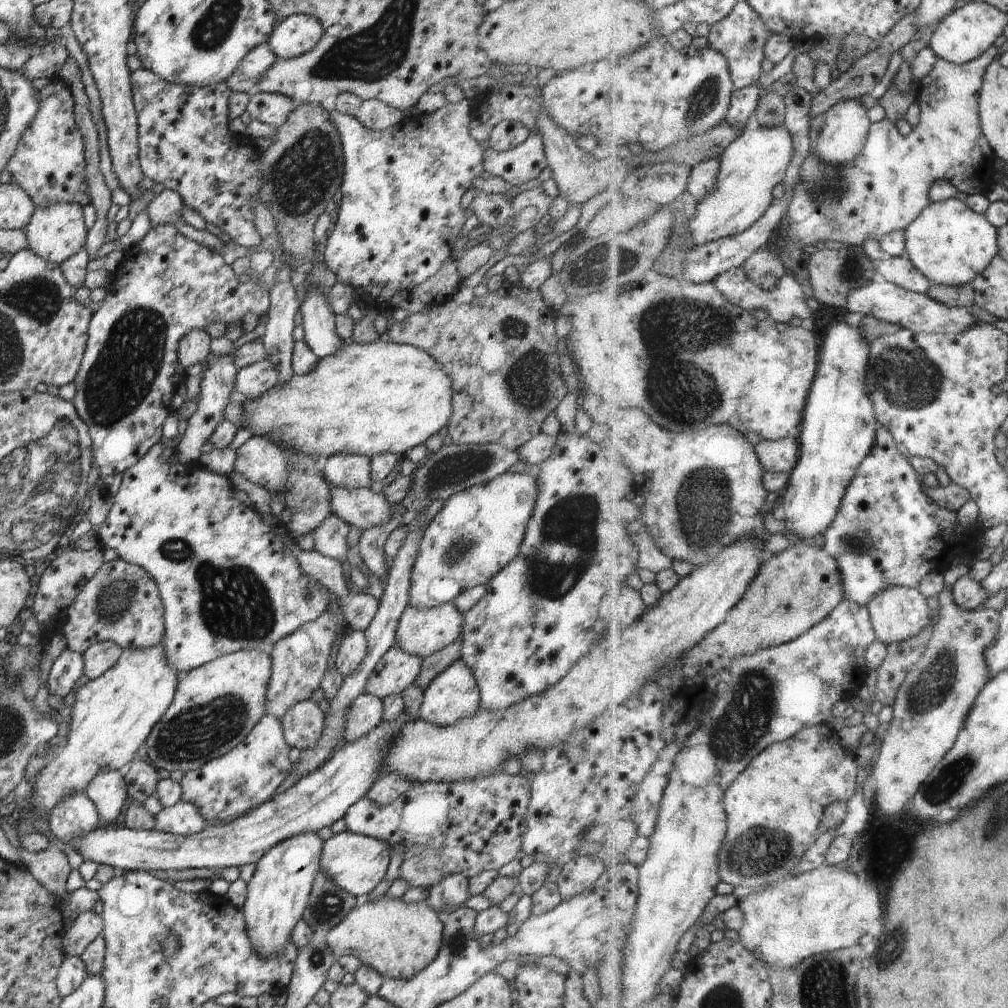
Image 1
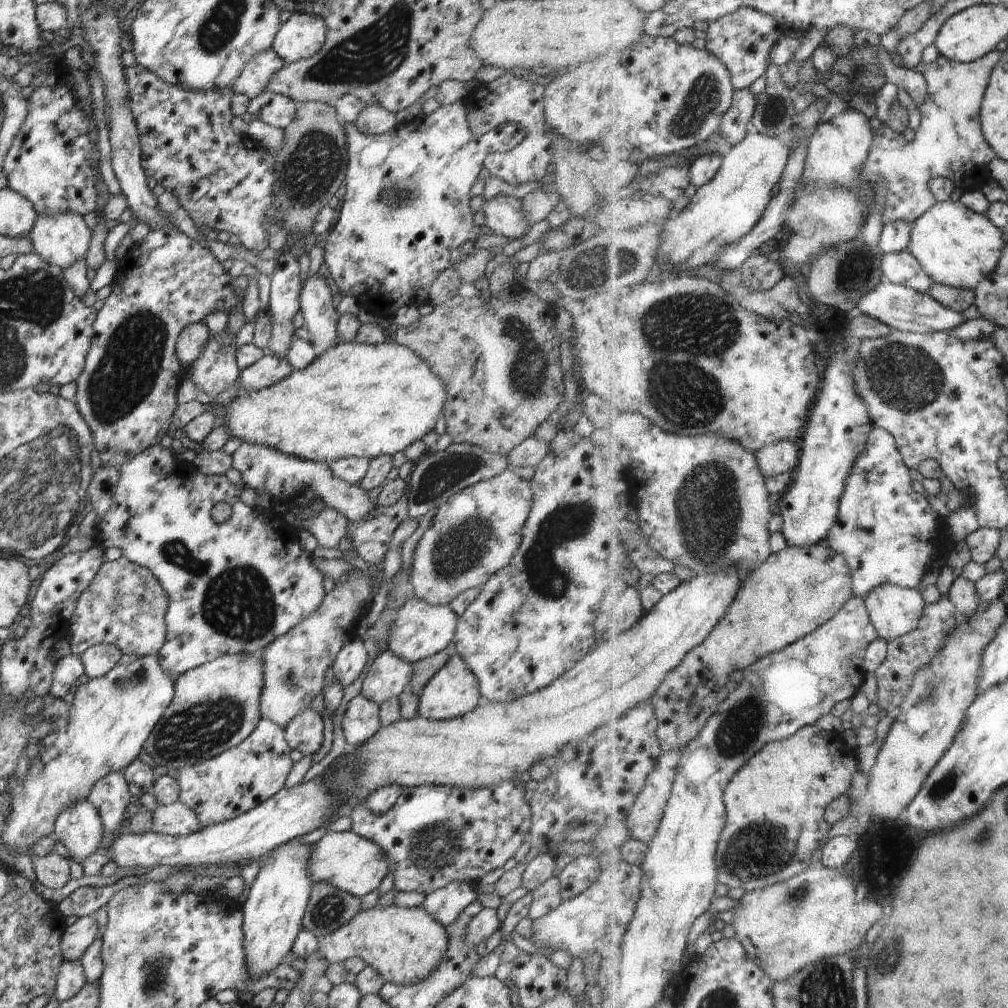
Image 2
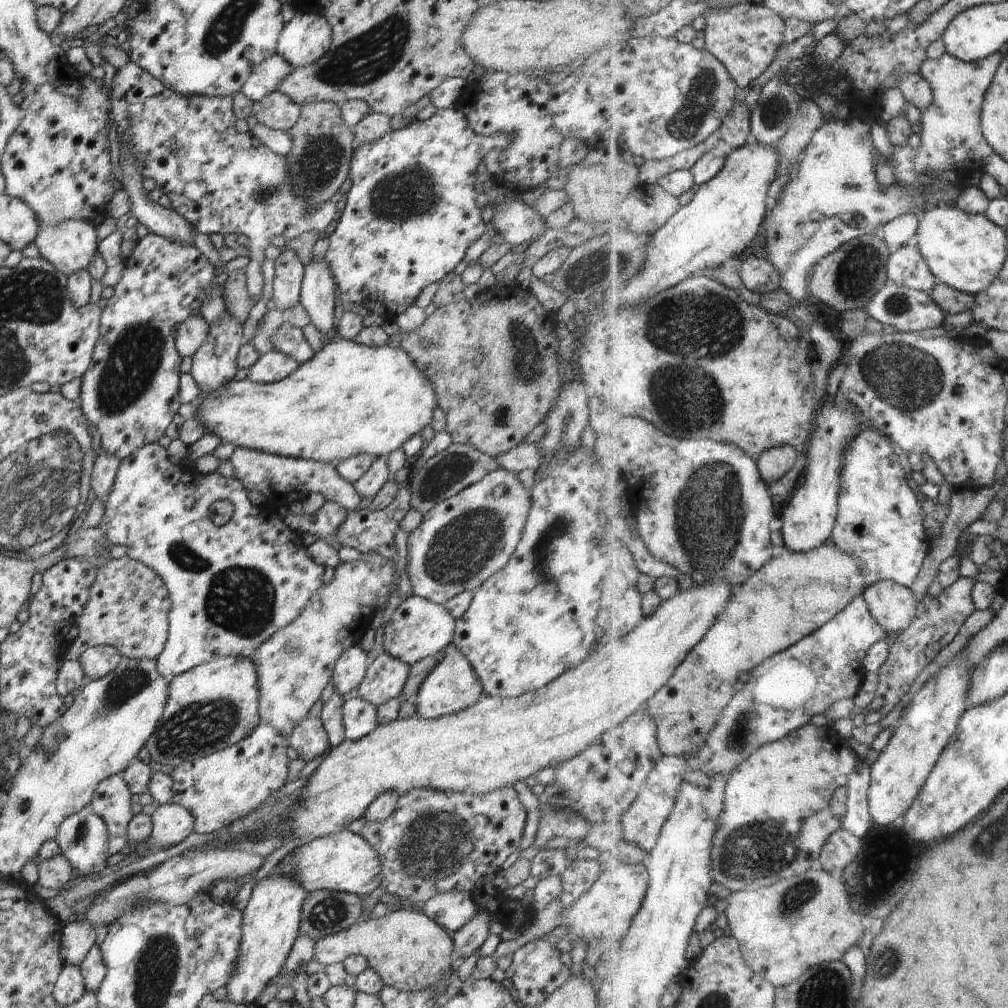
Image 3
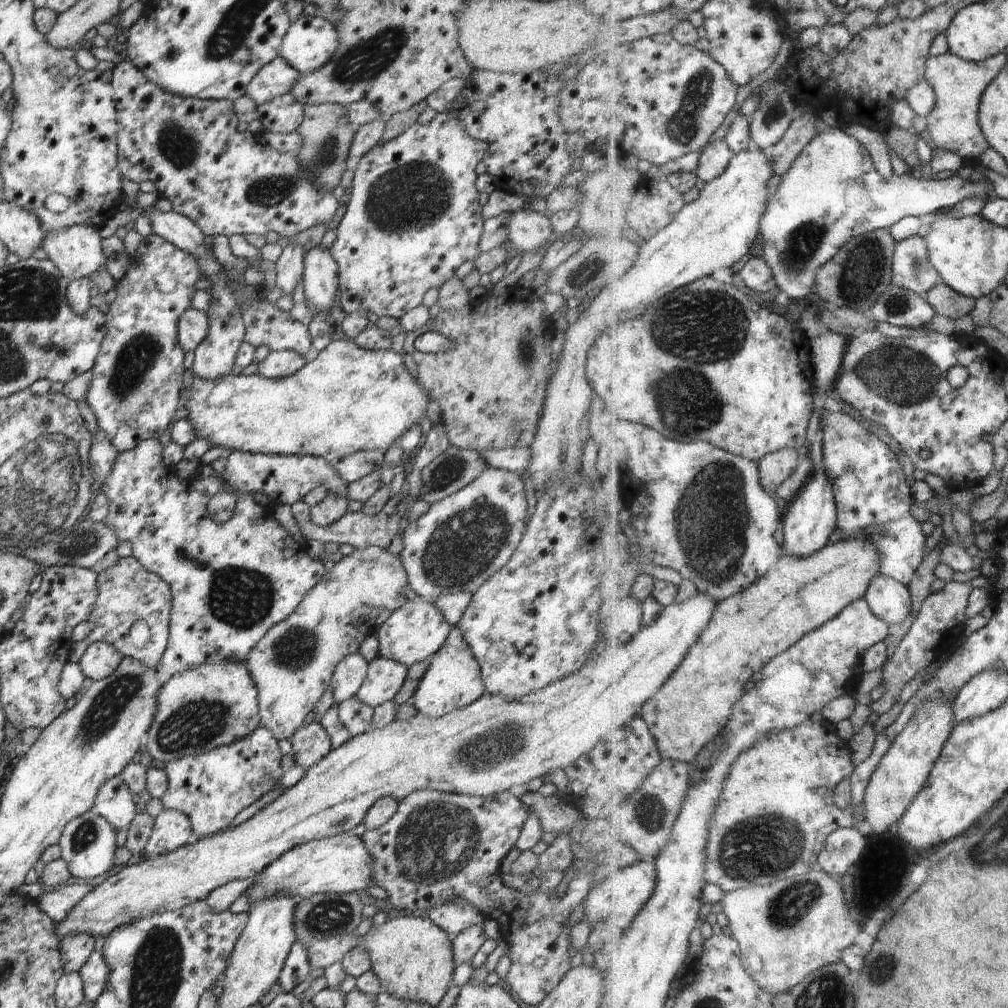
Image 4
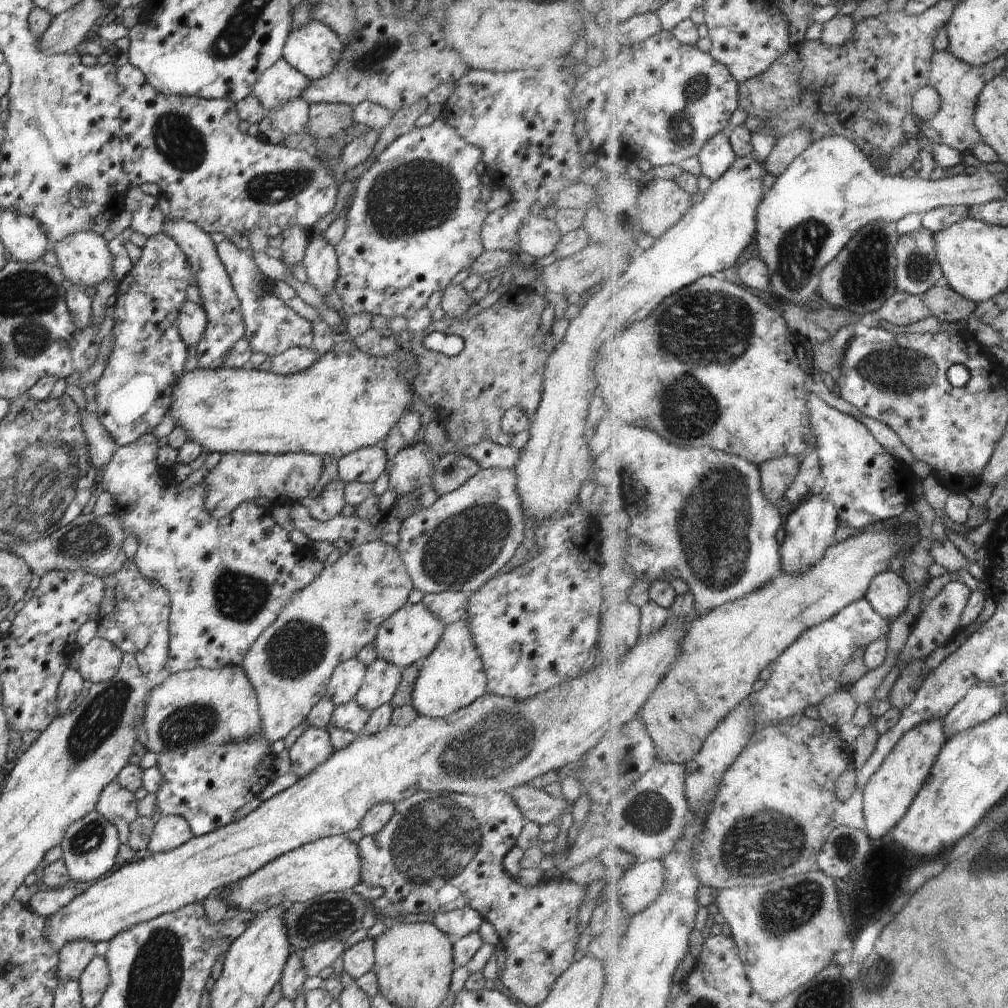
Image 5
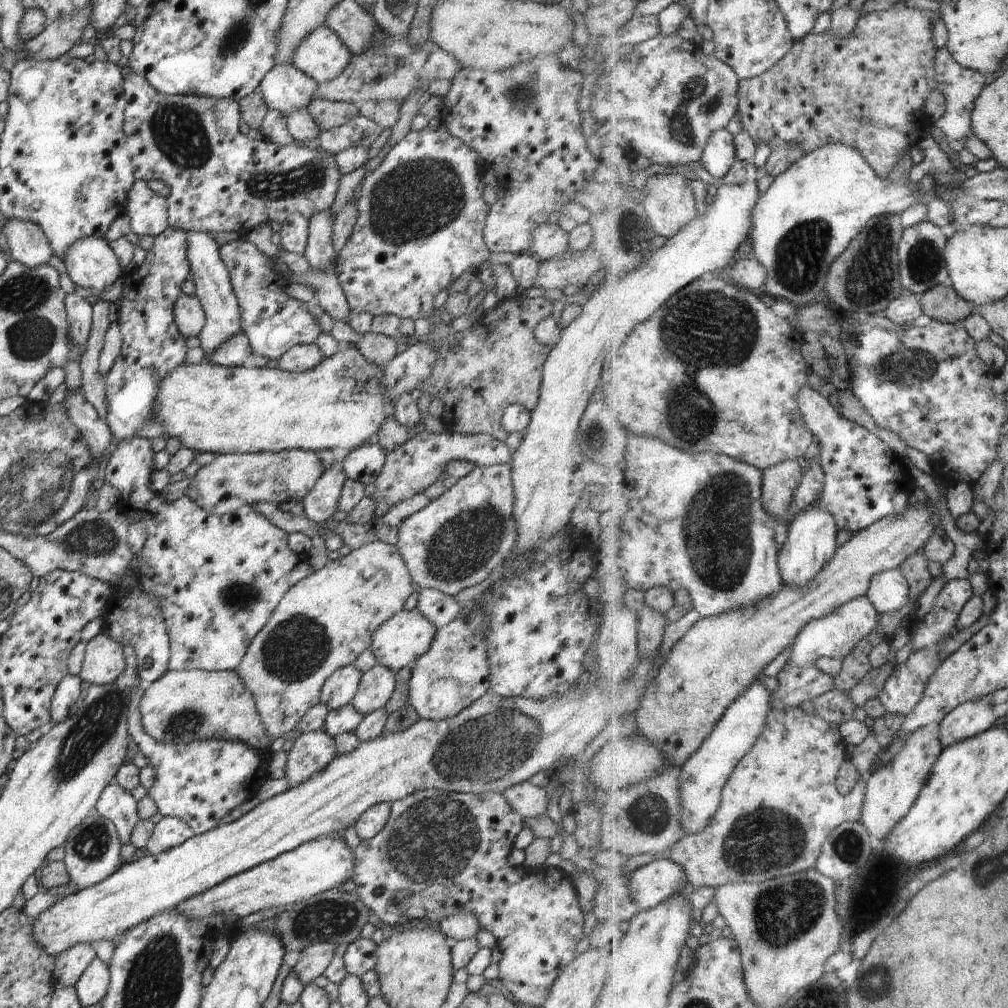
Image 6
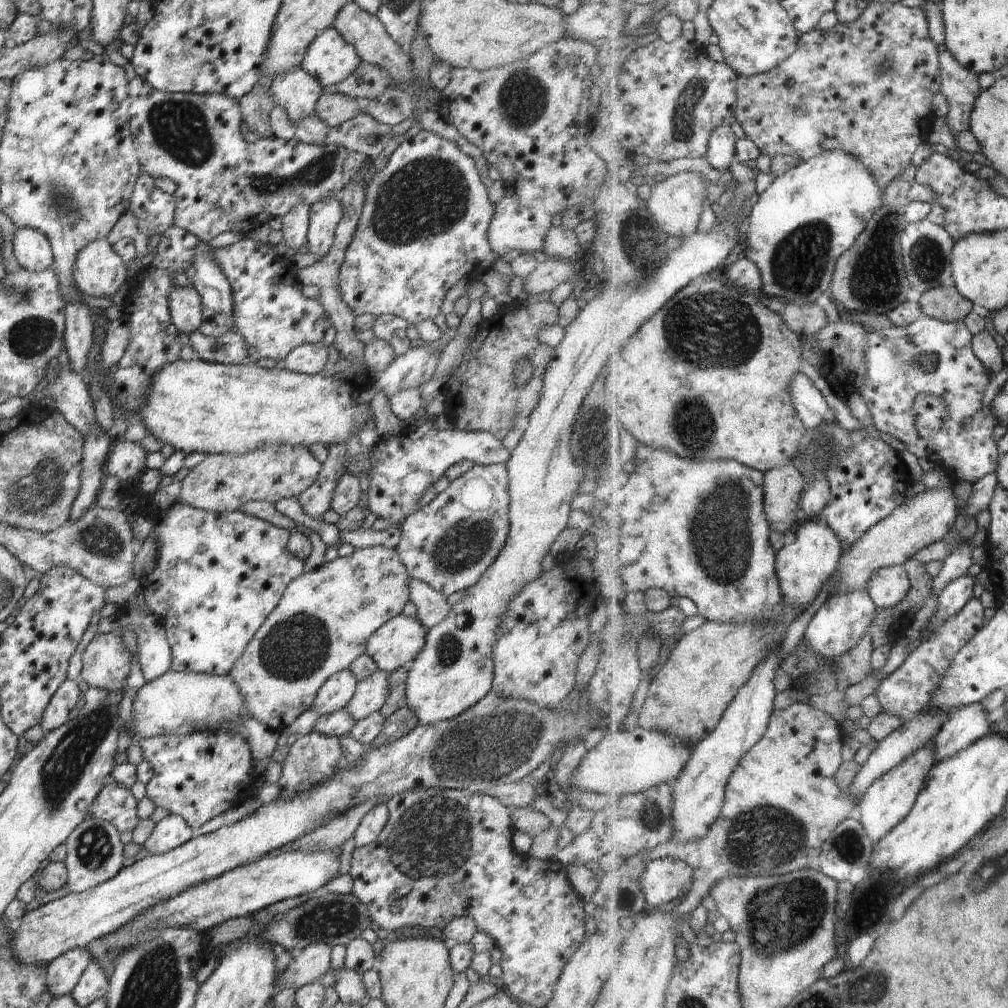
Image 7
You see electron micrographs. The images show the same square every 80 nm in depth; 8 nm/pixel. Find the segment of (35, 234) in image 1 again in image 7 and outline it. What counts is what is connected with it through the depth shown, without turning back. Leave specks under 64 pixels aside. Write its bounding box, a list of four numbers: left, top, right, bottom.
[73,239,132,298]

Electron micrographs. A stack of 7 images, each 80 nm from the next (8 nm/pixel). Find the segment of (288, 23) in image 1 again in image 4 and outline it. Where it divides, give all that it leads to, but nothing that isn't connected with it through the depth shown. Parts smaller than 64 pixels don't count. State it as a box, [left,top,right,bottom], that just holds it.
[280,15,338,73]

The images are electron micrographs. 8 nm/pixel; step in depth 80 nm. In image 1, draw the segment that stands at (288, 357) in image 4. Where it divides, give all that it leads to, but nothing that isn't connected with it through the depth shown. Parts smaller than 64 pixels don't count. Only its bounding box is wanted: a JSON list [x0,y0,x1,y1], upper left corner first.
[235,359,278,399]

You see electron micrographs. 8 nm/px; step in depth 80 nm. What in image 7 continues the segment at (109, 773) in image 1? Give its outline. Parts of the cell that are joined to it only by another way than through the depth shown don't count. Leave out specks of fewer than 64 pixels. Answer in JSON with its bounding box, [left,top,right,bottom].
[88,782,141,841]

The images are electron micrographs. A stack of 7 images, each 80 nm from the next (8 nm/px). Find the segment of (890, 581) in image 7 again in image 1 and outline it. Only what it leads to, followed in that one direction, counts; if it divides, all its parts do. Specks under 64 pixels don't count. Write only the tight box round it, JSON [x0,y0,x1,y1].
[869,586,932,645]

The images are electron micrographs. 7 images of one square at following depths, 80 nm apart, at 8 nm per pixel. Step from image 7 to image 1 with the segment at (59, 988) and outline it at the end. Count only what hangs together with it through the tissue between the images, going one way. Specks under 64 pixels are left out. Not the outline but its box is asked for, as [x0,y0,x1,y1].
[62,911,103,957]

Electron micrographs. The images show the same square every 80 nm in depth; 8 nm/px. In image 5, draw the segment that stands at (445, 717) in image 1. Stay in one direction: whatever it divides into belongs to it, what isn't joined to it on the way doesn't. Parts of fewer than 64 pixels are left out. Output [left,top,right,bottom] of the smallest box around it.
[411,618,486,718]

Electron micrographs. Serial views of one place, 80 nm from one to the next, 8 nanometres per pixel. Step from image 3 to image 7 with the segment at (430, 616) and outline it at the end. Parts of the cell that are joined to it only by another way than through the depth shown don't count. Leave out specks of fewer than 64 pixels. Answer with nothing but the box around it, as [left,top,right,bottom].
[366,613,427,673]

